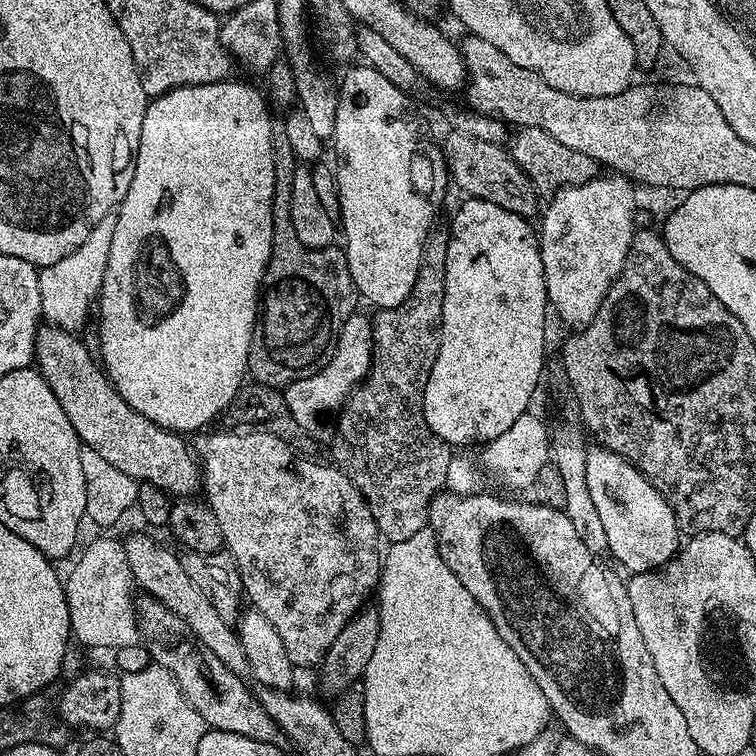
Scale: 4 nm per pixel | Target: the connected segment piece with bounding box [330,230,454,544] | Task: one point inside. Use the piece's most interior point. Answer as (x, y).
(382, 441)

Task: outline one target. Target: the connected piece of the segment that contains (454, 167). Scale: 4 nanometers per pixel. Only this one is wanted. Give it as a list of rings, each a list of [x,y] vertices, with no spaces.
[[[453,130],[448,134],[444,142],[441,141],[440,149],[454,186],[456,184],[471,199],[493,202],[494,205],[527,220],[533,219],[539,213],[539,191],[533,187],[532,180],[514,162],[507,149],[500,144],[486,142]]]

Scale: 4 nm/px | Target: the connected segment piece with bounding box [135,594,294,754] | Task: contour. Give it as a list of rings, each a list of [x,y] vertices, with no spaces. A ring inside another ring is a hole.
[[[144,594],[135,601],[136,617],[139,620],[139,635],[148,648],[151,659],[167,670],[178,682],[182,694],[202,714],[209,729],[230,734],[242,734],[258,742],[280,748],[285,754],[293,751],[293,745],[282,728],[272,720],[260,703],[257,693],[244,685],[245,677],[223,664],[208,648],[201,647],[190,635],[184,622],[163,602]]]

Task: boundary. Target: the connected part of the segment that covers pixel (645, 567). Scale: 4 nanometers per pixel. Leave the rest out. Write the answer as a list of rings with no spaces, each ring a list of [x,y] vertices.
[[[592,446],[588,448],[586,474],[591,499],[606,529],[608,552],[628,574],[651,572],[676,555],[682,544],[682,533],[674,510],[634,464],[609,448]]]

